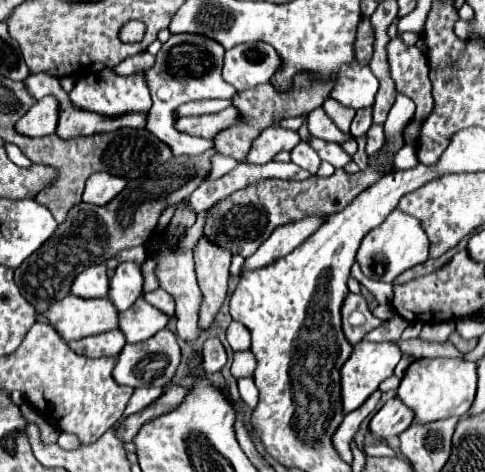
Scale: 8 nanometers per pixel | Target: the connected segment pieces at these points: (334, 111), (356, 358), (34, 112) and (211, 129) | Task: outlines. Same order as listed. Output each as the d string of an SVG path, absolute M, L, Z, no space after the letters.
M328 98L322 106L326 110L326 114L330 116L330 120L342 130L342 132L349 133L350 125L356 115L356 111L352 108L345 107L338 101Z
M362 340L354 346L352 356L342 366L342 404L344 412L352 412L354 408L362 406L372 392L378 390L378 384L384 382L394 374L396 364L400 362L402 352L396 342L368 342Z
M46 96L38 100L18 122L16 130L18 134L28 134L28 138L48 136L54 134L58 122L58 104L52 96Z
M230 106L218 114L180 118L176 122L176 130L190 136L198 136L198 138L214 138L220 130L232 126L236 120L238 120L238 110Z

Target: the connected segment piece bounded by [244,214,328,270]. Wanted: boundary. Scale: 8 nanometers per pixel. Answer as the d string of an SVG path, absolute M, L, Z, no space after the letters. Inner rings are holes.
M314 214L312 218L290 222L286 226L278 226L270 234L270 238L266 242L262 242L262 246L254 252L254 256L250 256L244 262L244 270L256 270L260 266L266 266L266 264L286 256L298 244L302 244L310 234L314 234L314 230L318 230L322 226L322 218L328 218L328 216Z

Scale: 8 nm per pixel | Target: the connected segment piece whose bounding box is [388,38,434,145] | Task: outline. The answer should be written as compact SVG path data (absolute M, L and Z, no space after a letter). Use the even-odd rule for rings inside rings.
M394 38L388 44L388 60L396 90L412 98L416 105L415 117L404 132L406 141L414 145L422 122L434 108L428 61L416 46L406 46L402 38Z

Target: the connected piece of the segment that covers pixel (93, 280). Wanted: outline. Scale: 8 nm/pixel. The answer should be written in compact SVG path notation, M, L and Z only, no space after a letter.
M94 264L82 270L74 284L72 284L72 294L80 298L104 298L108 296L108 276L106 276L106 266L104 264Z

